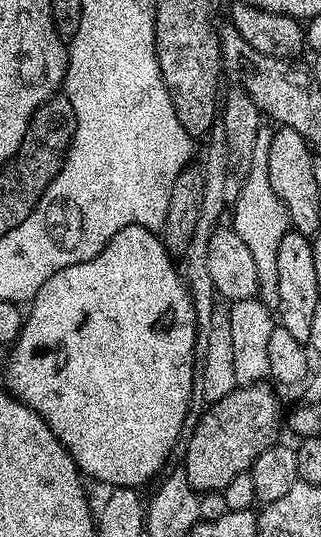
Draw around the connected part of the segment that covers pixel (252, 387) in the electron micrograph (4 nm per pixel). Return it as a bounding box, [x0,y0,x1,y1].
[182,382,281,493]

